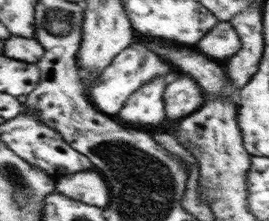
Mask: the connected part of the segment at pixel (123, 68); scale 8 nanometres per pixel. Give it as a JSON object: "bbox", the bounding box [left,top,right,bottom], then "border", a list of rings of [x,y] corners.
{"bbox":[88,42,172,116],"border":[[[133,42],[126,50],[122,50],[122,53],[118,53],[112,59],[112,62],[97,76],[88,94],[90,100],[99,111],[108,114],[108,116],[117,114],[134,91],[156,77],[168,74],[170,70],[172,68],[168,63],[165,63],[163,58],[147,50],[144,44]]]}

